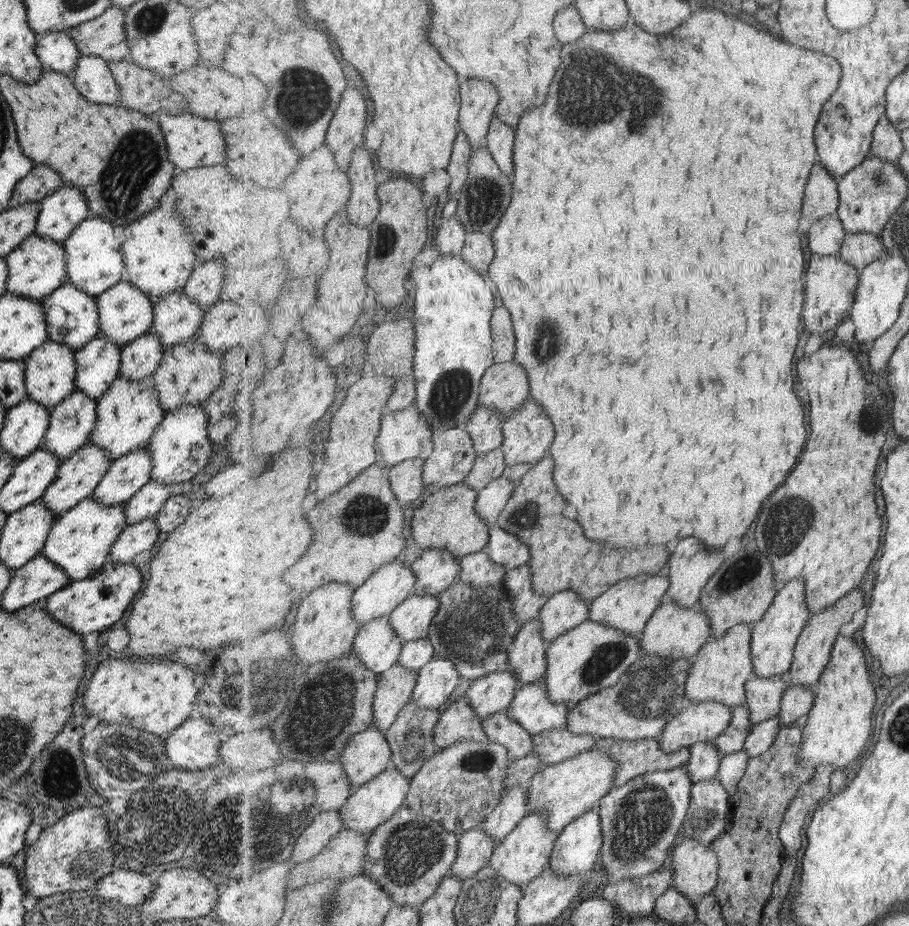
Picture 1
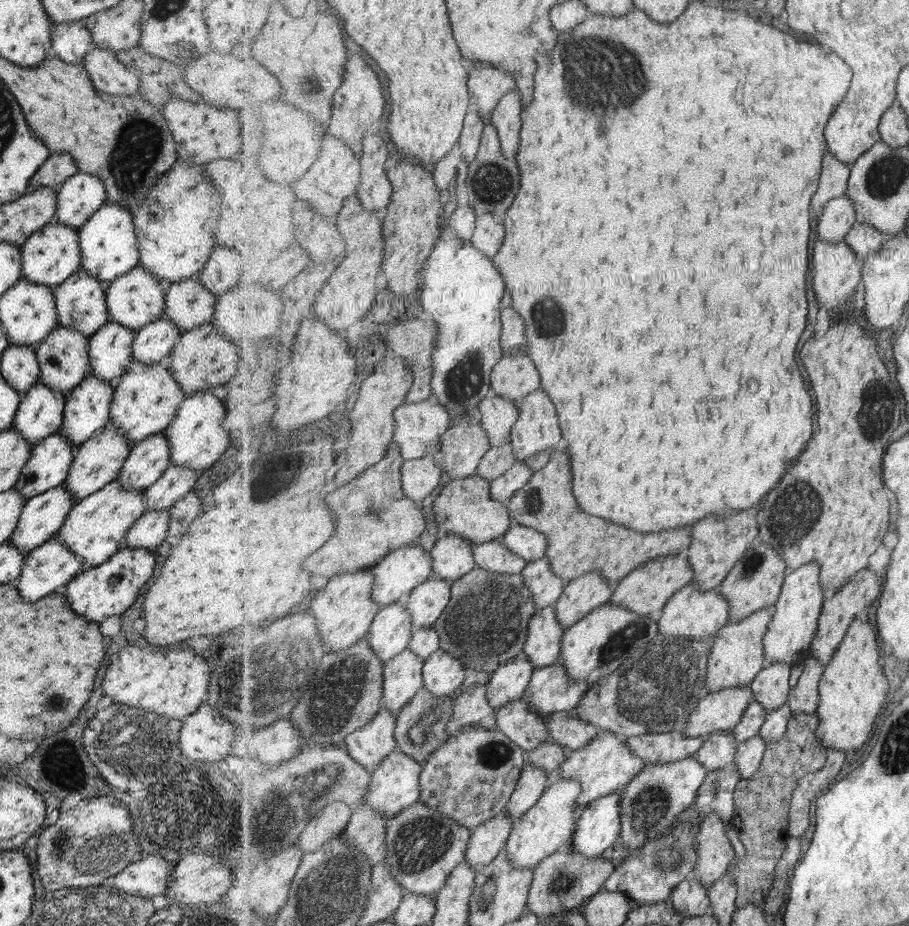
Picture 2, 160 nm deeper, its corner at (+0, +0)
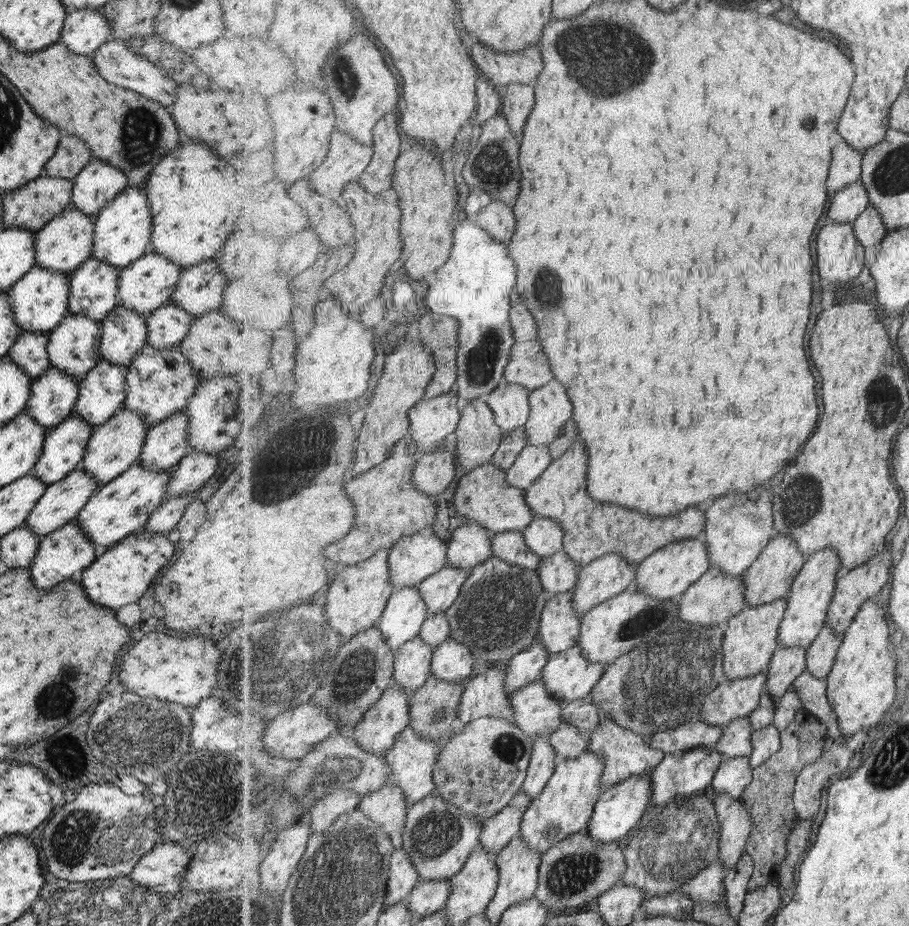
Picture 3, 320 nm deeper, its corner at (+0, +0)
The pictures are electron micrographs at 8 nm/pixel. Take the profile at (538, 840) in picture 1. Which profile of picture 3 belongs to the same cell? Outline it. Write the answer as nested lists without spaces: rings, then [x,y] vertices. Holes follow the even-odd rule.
[[[589,751],[571,760],[560,760],[543,793],[540,797],[532,799],[523,817],[520,834],[524,841],[527,841],[531,848],[545,854],[570,834],[587,829],[596,804],[604,792],[601,783],[605,769],[605,758],[601,754],[591,754]]]

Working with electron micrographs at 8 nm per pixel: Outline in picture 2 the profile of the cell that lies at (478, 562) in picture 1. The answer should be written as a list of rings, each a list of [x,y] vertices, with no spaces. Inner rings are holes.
[[[501,538],[475,545],[474,553],[478,567],[495,574],[520,575],[528,565],[524,558],[509,550]]]

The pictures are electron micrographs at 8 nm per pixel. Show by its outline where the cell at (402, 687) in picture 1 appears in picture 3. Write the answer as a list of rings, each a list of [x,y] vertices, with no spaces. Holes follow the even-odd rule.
[[[421,634],[401,645],[395,651],[395,682],[402,684],[404,689],[413,693],[417,688],[421,688],[432,675],[432,658],[434,657],[434,647],[432,647]]]

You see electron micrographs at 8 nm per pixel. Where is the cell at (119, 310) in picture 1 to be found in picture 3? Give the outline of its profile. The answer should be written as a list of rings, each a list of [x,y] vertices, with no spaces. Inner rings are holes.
[[[146,252],[141,258],[137,258],[137,260],[119,270],[117,274],[116,306],[121,306],[125,310],[131,310],[131,312],[146,318],[153,310],[157,310],[159,306],[163,306],[170,301],[171,293],[181,272],[179,267],[179,265],[165,260],[159,254]]]

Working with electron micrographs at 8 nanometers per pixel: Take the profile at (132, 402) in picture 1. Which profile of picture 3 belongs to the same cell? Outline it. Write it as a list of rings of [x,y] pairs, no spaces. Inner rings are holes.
[[[144,345],[125,367],[125,398],[122,408],[132,410],[146,422],[149,428],[170,414],[182,411],[188,398],[200,384],[199,378],[184,354],[180,353],[180,346],[156,349]]]

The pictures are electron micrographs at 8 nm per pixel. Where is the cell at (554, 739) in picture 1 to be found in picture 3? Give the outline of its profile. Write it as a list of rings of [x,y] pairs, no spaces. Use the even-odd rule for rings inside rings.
[[[593,698],[577,699],[563,709],[563,724],[579,727],[581,734],[590,735],[599,726],[599,708]]]

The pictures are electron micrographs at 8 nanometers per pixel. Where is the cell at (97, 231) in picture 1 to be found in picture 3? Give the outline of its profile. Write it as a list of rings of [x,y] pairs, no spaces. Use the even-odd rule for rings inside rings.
[[[126,187],[93,217],[91,258],[122,269],[141,258],[149,249],[151,217],[146,194],[141,188]]]

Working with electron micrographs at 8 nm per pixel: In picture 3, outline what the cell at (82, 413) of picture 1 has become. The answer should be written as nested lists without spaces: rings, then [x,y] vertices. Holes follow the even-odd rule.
[[[99,360],[91,370],[78,380],[78,397],[72,409],[92,424],[93,428],[104,423],[122,406],[125,398],[126,370],[107,360]]]

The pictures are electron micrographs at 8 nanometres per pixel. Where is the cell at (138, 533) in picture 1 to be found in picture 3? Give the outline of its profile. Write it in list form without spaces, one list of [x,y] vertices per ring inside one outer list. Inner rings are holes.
[[[199,489],[191,493],[178,494],[176,497],[163,501],[149,515],[147,522],[140,530],[147,532],[147,534],[166,535],[179,522],[185,507],[195,498],[197,492]]]

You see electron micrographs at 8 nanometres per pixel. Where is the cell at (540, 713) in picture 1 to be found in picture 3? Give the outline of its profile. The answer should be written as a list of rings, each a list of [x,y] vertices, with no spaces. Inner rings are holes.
[[[577,644],[572,649],[551,655],[548,665],[545,666],[541,678],[546,682],[548,691],[566,704],[577,699],[589,698],[607,671],[607,664],[587,661],[582,646]]]

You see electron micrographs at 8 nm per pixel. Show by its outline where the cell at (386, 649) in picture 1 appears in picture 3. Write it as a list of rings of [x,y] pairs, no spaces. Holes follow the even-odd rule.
[[[409,586],[392,593],[377,625],[391,648],[397,651],[401,645],[420,634],[429,612],[419,586]]]

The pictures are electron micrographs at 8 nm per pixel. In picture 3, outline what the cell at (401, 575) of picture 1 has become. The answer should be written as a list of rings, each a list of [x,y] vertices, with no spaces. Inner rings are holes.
[[[431,528],[398,540],[389,557],[395,591],[418,586],[447,563],[448,543]]]

